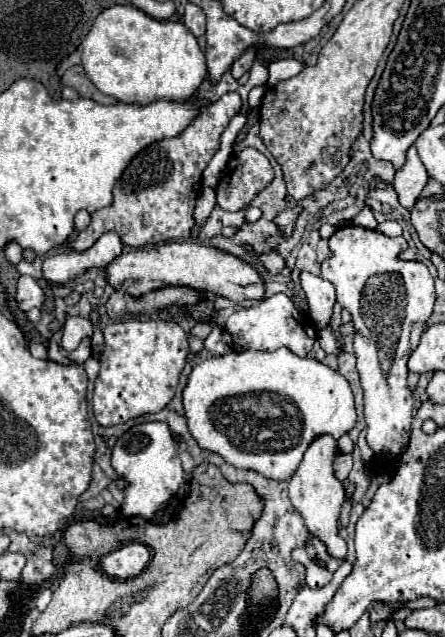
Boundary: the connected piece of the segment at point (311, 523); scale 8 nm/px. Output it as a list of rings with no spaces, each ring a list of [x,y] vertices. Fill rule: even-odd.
[[[319,436],[309,450],[305,452],[297,474],[289,480],[289,500],[293,508],[303,516],[305,526],[313,536],[317,536],[325,546],[327,552],[333,558],[345,560],[347,558],[347,544],[339,536],[337,522],[339,522],[339,512],[345,502],[345,486],[341,480],[335,478],[333,472],[333,456],[335,456],[335,446],[337,442],[331,436]]]

